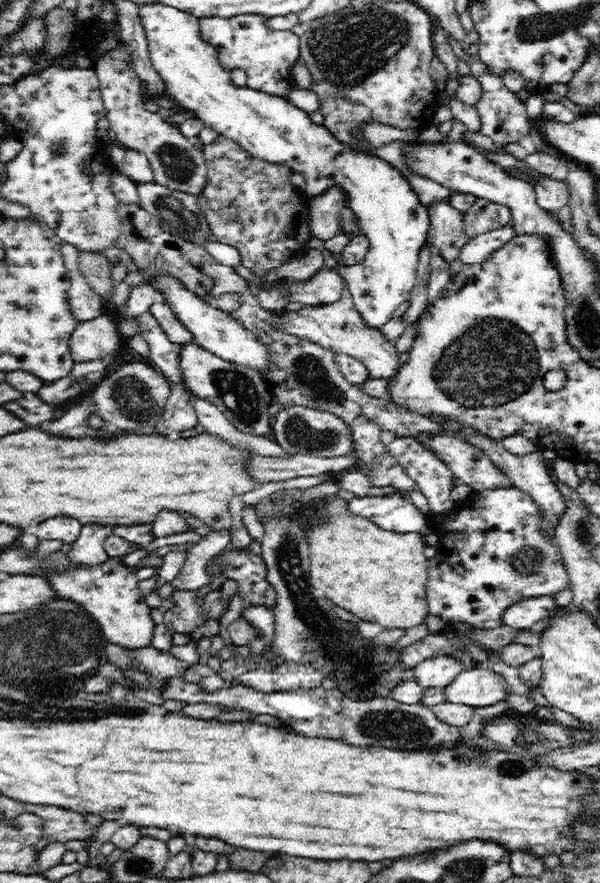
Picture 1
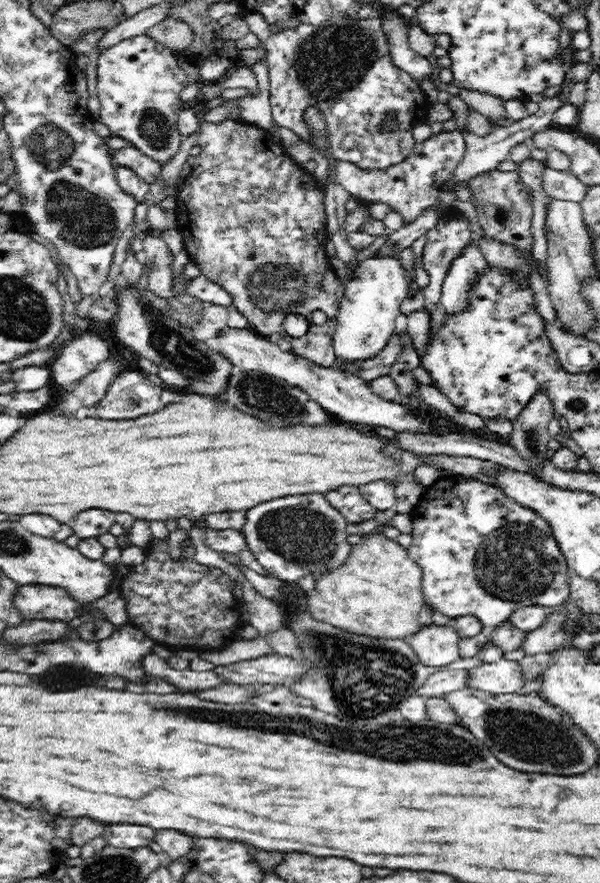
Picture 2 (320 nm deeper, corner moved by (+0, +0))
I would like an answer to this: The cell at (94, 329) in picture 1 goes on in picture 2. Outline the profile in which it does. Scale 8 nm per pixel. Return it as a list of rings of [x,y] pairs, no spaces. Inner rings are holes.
[[[79,332],[74,342],[62,346],[56,357],[49,363],[51,384],[53,384],[56,389],[68,388],[68,386],[72,386],[72,383],[76,382],[76,380],[81,381],[101,362],[108,360],[110,357],[110,345],[108,342],[97,335],[90,335],[88,332]]]

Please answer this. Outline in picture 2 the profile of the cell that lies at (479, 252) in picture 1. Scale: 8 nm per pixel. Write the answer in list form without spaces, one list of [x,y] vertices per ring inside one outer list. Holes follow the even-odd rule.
[[[470,243],[463,250],[443,280],[440,304],[445,312],[464,312],[468,305],[468,292],[488,268],[487,254],[478,245]]]

